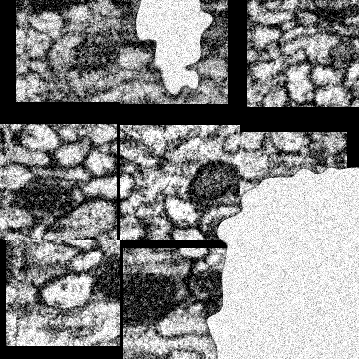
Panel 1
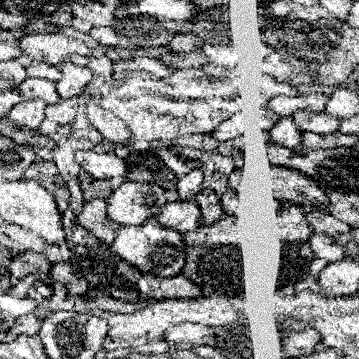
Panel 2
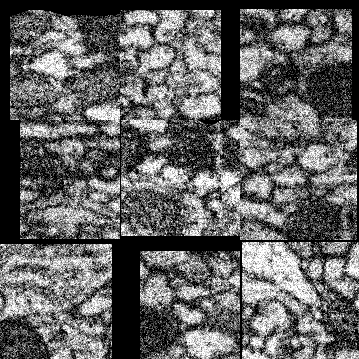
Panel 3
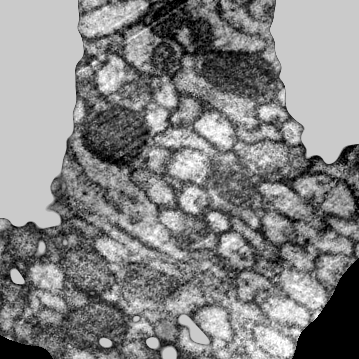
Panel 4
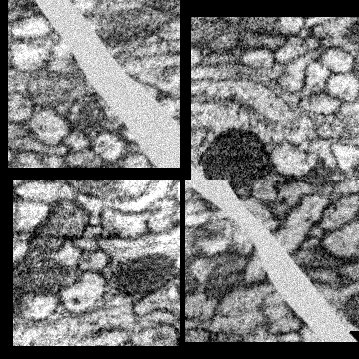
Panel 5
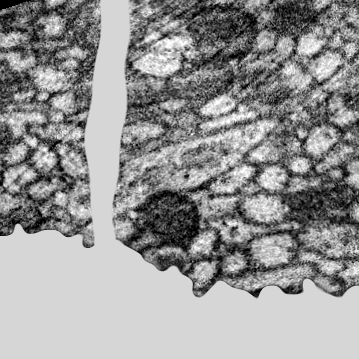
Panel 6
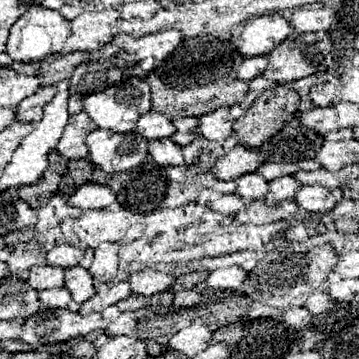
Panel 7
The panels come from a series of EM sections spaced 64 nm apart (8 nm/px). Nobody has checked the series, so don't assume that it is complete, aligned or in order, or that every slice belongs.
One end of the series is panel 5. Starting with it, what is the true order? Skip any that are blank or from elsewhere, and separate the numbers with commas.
5, 4, 6, 7, 1, 3, 2

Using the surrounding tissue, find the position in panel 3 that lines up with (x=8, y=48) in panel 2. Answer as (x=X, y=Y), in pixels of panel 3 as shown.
(x=28, y=222)

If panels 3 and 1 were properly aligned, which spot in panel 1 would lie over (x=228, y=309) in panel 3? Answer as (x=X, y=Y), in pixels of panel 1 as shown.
(x=39, y=258)

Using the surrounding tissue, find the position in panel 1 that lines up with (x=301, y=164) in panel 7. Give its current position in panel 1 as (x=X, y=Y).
(x=53, y=175)

